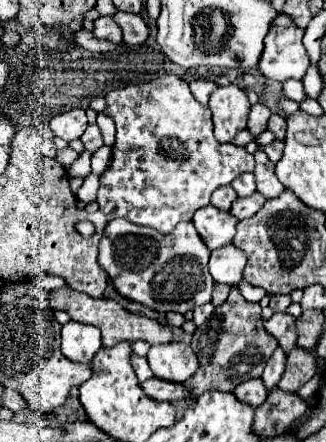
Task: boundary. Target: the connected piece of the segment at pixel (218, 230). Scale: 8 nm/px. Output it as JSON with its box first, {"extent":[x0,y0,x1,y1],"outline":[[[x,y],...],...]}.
{"extent":[193,206,239,250],"outline":[[[205,206],[193,216],[193,224],[209,250],[217,250],[221,246],[231,244],[237,222],[239,220],[231,212],[217,210],[215,206]]]}

